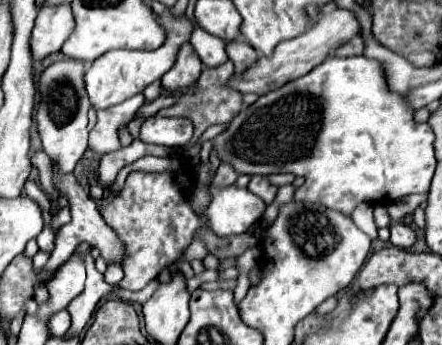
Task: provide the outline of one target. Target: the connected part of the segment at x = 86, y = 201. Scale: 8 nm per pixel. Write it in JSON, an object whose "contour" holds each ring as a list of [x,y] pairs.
{"contour":[[[55,173],[55,189],[57,189],[57,193],[67,195],[67,199],[69,199],[69,209],[71,209],[71,221],[57,231],[57,235],[55,235],[55,251],[51,253],[51,257],[49,257],[47,265],[43,267],[43,271],[45,271],[47,275],[55,273],[55,271],[73,255],[73,251],[75,251],[75,249],[79,247],[79,243],[83,243],[83,241],[89,243],[89,245],[93,245],[93,247],[97,247],[99,253],[101,253],[101,257],[107,261],[107,265],[115,263],[115,265],[121,267],[121,265],[123,265],[123,259],[127,257],[125,245],[123,245],[123,241],[119,239],[119,235],[105,223],[105,219],[101,219],[101,213],[99,213],[99,209],[97,209],[97,203],[83,191],[83,187],[75,181],[73,175],[57,175],[57,173]]]}

